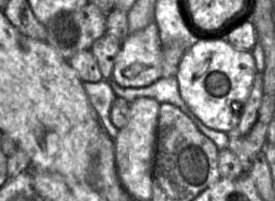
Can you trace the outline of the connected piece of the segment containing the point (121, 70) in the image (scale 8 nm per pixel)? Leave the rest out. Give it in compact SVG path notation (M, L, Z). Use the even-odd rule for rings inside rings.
M152 22L121 42L111 79L123 88L140 88L161 77L162 43L157 24Z

